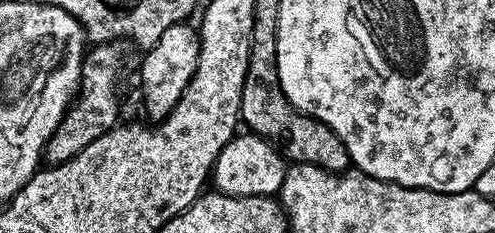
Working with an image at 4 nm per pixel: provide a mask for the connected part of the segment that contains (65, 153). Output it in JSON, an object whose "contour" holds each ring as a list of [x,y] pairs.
{"contour":[[[114,41],[100,43],[91,46],[83,55],[77,96],[46,143],[44,159],[47,164],[63,163],[76,157],[119,122],[118,78],[122,75],[122,51],[118,47],[121,46]]]}

